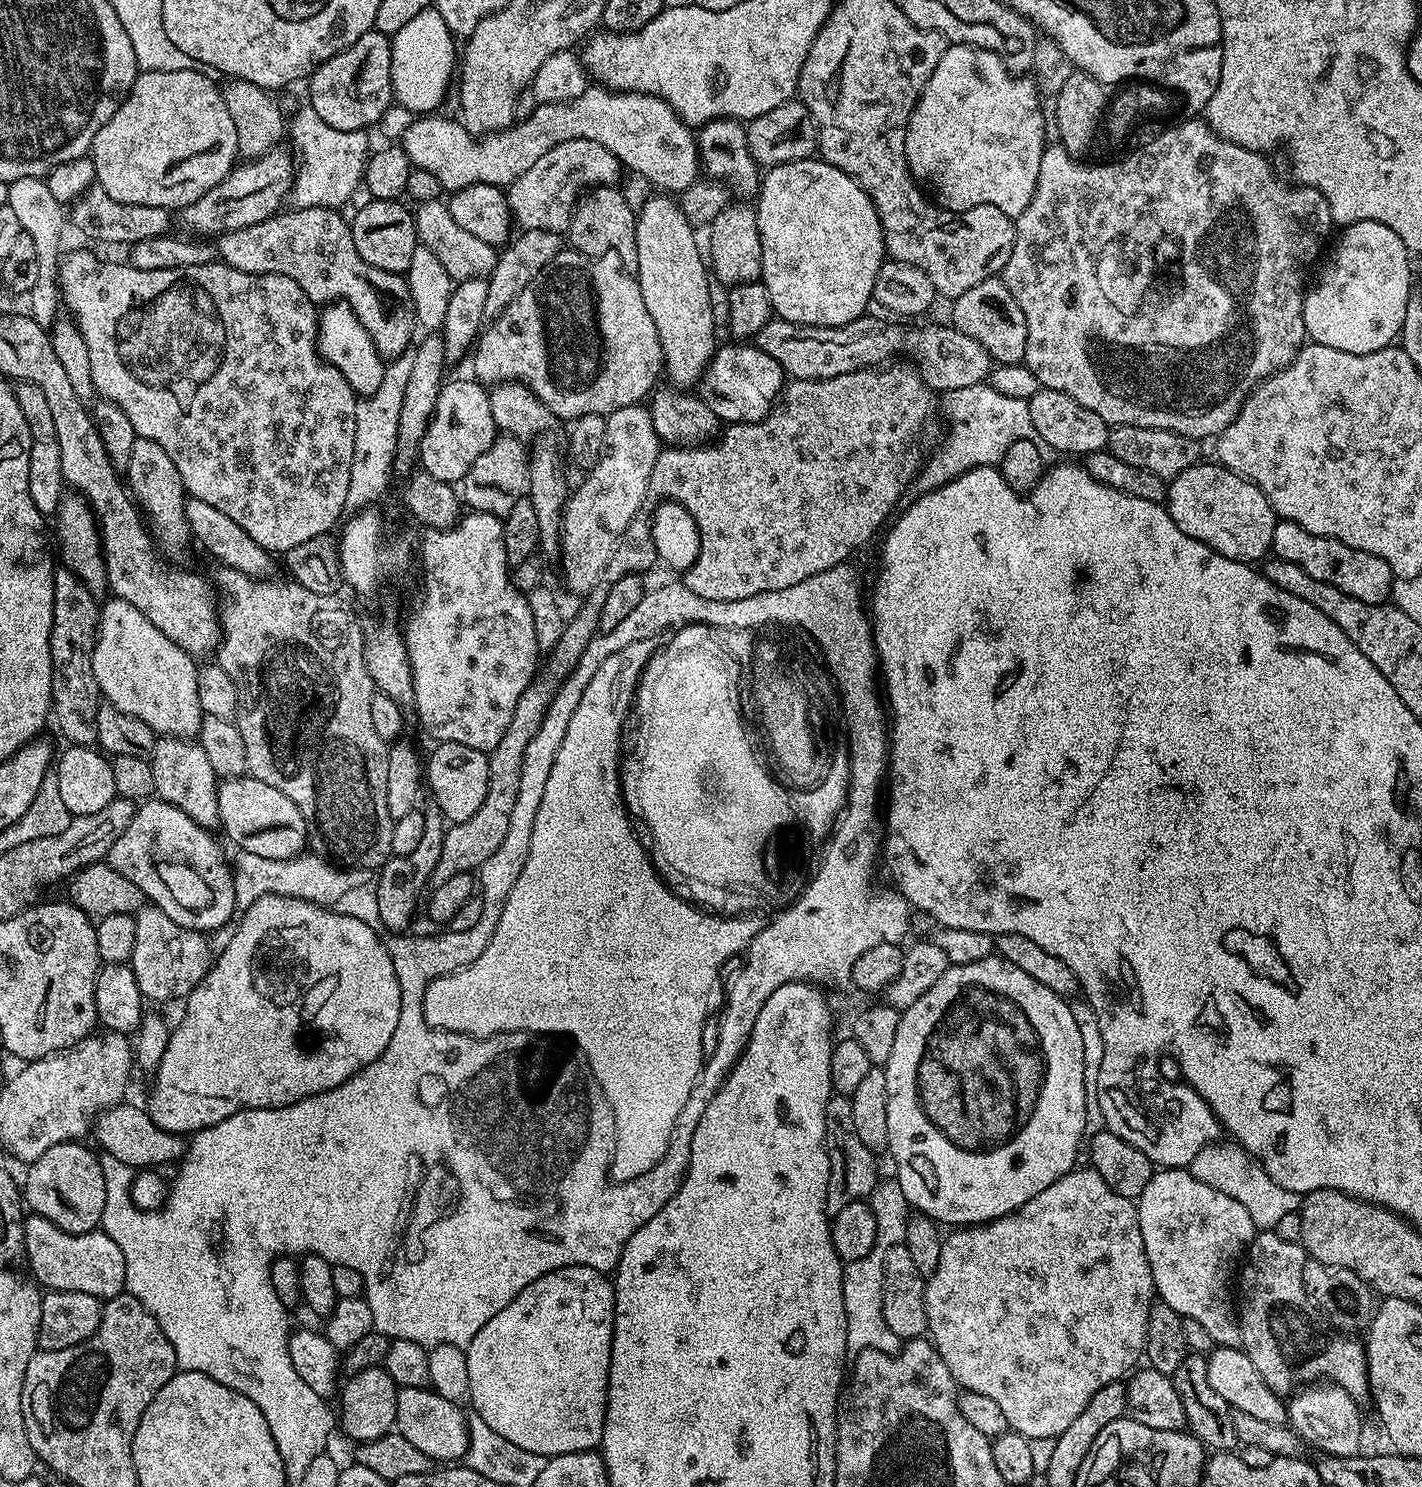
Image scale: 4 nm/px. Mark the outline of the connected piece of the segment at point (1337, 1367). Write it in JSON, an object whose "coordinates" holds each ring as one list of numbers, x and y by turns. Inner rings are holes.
{"coordinates":[[1273,1230,1257,1231,1238,1272,1240,1347,1262,1374,1262,1382,1281,1398,1317,1382,1337,1384,1357,1398,1367,1397,1370,1387,1365,1345,1359,1344,1355,1335,1333,1327,1308,1297,1302,1282,1304,1262,1299,1243,1278,1238]]}

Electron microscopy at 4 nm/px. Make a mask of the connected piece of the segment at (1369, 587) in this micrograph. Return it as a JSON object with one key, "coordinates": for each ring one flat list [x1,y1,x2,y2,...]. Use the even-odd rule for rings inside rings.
{"coordinates":[[1277,519,1270,552,1275,559,1294,562,1294,566,1302,566,1306,574,1318,578,1318,582,1330,582,1330,586,1338,586,1338,590,1362,602,1383,604,1392,595,1394,577,1390,566,1386,566,1382,558,1366,554,1362,550,1354,550,1334,538,1310,534,1310,530,1289,520]]}

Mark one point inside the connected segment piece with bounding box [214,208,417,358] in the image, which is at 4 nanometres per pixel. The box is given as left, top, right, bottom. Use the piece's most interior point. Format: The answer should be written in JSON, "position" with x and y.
{"position":[315,247]}

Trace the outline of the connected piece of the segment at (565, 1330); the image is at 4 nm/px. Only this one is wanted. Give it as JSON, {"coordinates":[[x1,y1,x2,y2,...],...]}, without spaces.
{"coordinates":[[570,1266,570,1267,569,1267,569,1268,559,1268,559,1269,558,1269,558,1270,554,1270,554,1271,553,1271,553,1272,551,1272,551,1273,550,1273,550,1274,546,1274,546,1275,545,1275,545,1276,543,1276,543,1277,542,1277,542,1278,538,1278,538,1282,530,1282,530,1286,526,1286,526,1290,522,1290,522,1294,518,1294,518,1298,514,1298,514,1302,510,1302,510,1306,505,1306,505,1307,504,1307,504,1309,502,1309,502,1310,498,1310,498,1314,494,1314,494,1318,490,1318,490,1322,486,1322,486,1326,482,1326,482,1330,478,1330,478,1334,474,1334,474,1338,473,1338,473,1339,472,1339,472,1340,471,1340,471,1341,470,1341,470,1343,468,1343,468,1345,467,1345,467,1346,466,1346,466,1351,467,1351,467,1354,468,1354,468,1357,467,1357,467,1358,466,1358,466,1374,467,1374,467,1375,468,1375,468,1377,469,1377,469,1378,470,1378,470,1386,469,1386,469,1387,468,1387,468,1394,467,1394,467,1399,468,1399,468,1400,469,1400,469,1401,471,1401,471,1400,472,1400,472,1403,470,1403,470,1408,471,1408,471,1409,472,1409,472,1410,474,1410,474,1411,477,1411,477,1412,478,1412,478,1414,479,1414,479,1415,480,1415,480,1416,481,1416,481,1418,482,1418,482,1421,483,1421,483,1422,486,1422,486,1425,487,1425,487,1426,490,1426,490,1428,491,1428,491,1429,492,1429,492,1430,494,1430,494,1431,495,1431,495,1433,497,1433,497,1434,500,1434,500,1435,501,1435,501,1436,502,1436,502,1438,506,1438,506,1440,507,1440,507,1441,509,1441,509,1442,514,1442,514,1445,516,1445,516,1446,520,1446,520,1447,521,1447,521,1448,522,1448,522,1449,524,1449,524,1450,530,1450,530,1452,531,1452,531,1453,535,1453,535,1454,540,1454,540,1455,544,1455,544,1456,547,1456,547,1457,549,1457,549,1458,551,1458,551,1457,554,1457,554,1456,561,1456,561,1455,562,1455,562,1454,570,1454,570,1453,571,1453,571,1452,590,1452,590,1451,593,1451,593,1450,596,1450,596,1449,599,1449,599,1447,600,1447,600,1439,601,1439,601,1438,602,1438,602,1430,603,1430,603,1429,604,1429,604,1423,605,1423,605,1422,606,1422,606,1410,607,1410,607,1409,608,1409,608,1379,609,1379,609,1378,610,1378,610,1354,611,1354,611,1353,612,1353,612,1335,613,1335,613,1334,614,1334,614,1318,615,1318,615,1317,616,1317,616,1289,615,1289,615,1287,614,1287,614,1284,613,1284,613,1281,612,1281,612,1280,611,1280,611,1279,609,1279,609,1277,608,1277,608,1276,607,1276,607,1275,605,1275,605,1273,602,1273,602,1272,599,1272,599,1271,598,1271,598,1270,594,1270,594,1269,593,1269,593,1268,591,1268,591,1267,590,1267,590,1266]]}

